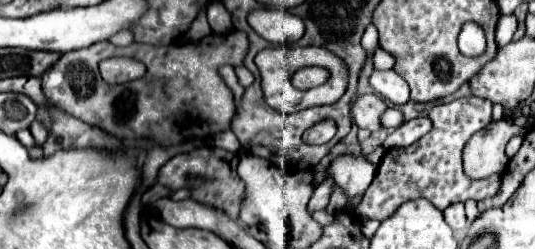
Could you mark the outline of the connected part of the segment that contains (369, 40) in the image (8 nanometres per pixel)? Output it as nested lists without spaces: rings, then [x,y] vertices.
[[[373,24],[365,30],[361,44],[363,44],[363,48],[365,48],[369,54],[373,54],[375,48],[379,48],[379,34],[377,34],[377,28],[375,28]]]

